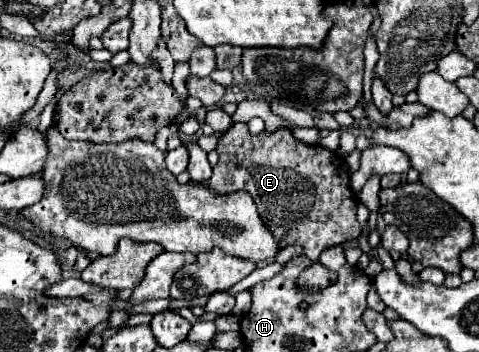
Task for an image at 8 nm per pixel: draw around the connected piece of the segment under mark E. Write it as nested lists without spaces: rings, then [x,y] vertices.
[[[244,123],[232,125],[222,137],[216,147],[220,153],[218,165],[214,167],[214,173],[208,181],[208,185],[216,193],[234,193],[238,189],[244,189],[252,195],[254,203],[258,205],[260,217],[264,223],[272,229],[274,237],[278,237],[280,245],[292,245],[300,243],[304,247],[304,255],[310,257],[312,261],[318,261],[320,253],[328,247],[342,245],[344,241],[358,239],[362,233],[362,227],[356,219],[356,197],[350,189],[350,173],[346,167],[346,161],[336,155],[334,151],[328,151],[320,145],[306,145],[290,131],[276,131],[272,135],[260,133],[260,135],[250,135],[248,127]]]

